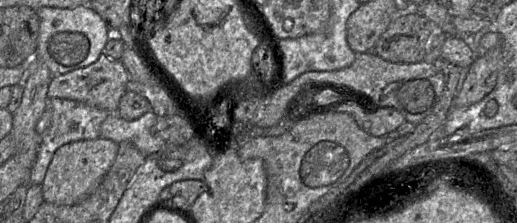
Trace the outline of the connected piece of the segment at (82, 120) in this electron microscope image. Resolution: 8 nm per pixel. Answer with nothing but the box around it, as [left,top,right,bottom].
[29,98,111,185]

